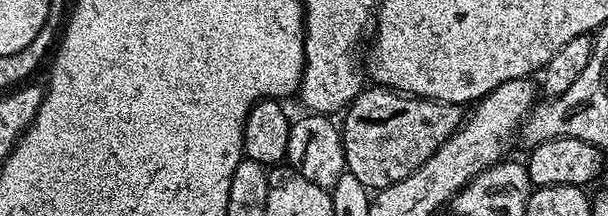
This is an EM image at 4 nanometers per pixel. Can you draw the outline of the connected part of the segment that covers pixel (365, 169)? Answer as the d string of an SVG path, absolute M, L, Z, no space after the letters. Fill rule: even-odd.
M375 84L361 89L360 94L343 111L344 164L375 192L391 182L406 180L451 134L459 130L465 111L454 102L435 102L432 98L414 98Z

